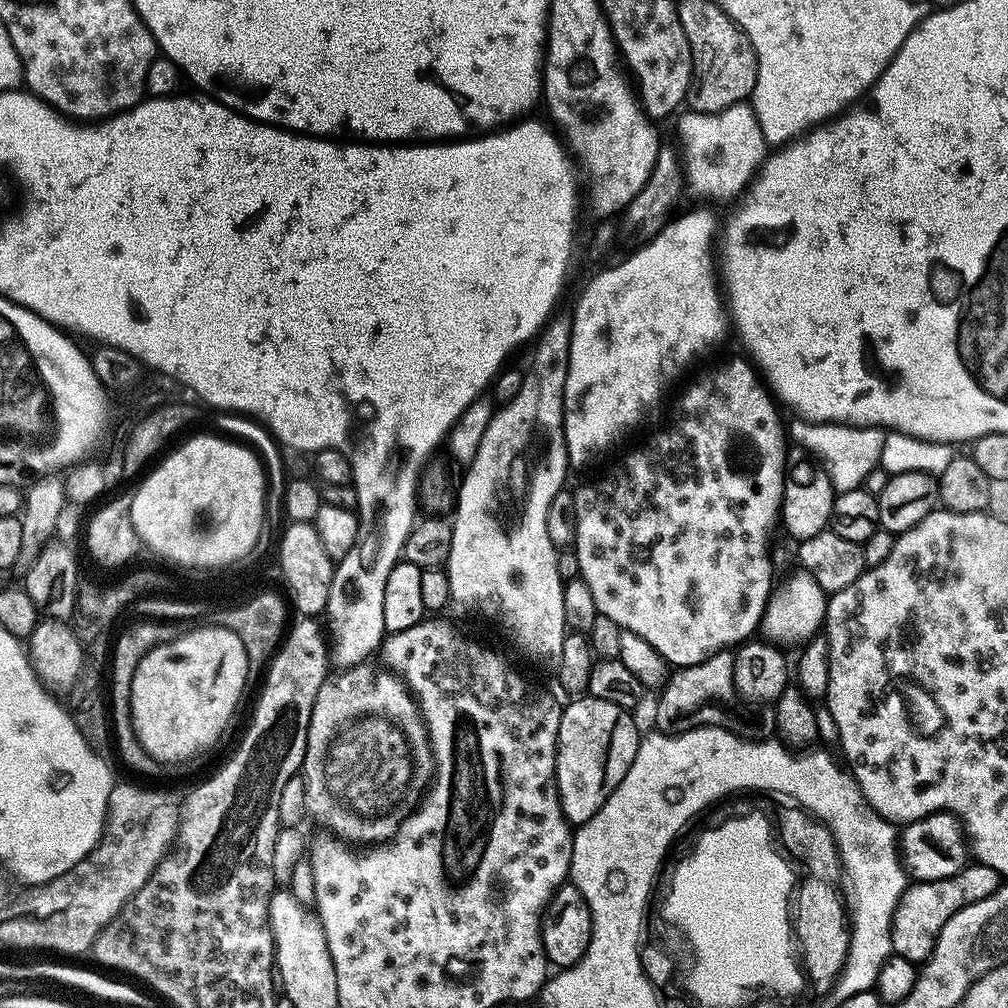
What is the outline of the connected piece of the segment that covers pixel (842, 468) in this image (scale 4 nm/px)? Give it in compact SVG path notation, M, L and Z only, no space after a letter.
M803 418L795 421L797 424L790 428L791 439L797 440L808 453L811 454L818 461L820 467L826 470L826 474L830 478L833 488L837 493L849 492L855 488L861 487L865 482L864 479L871 474L872 471L877 471L880 463L880 455L884 449L885 433L876 426L849 426L846 424L817 424L809 422Z

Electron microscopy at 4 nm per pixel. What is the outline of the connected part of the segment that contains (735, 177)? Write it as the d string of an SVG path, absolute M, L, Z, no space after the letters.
M745 102L722 111L688 110L685 113L678 122L678 148L685 193L712 198L737 197L753 179L768 150L755 109Z

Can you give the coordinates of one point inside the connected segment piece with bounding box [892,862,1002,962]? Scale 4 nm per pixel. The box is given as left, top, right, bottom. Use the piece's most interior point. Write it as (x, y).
(924, 908)

